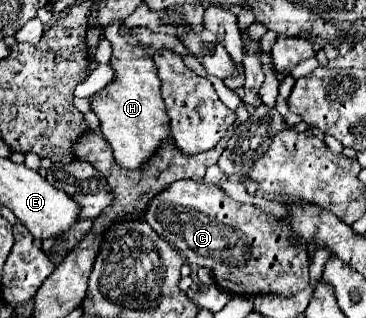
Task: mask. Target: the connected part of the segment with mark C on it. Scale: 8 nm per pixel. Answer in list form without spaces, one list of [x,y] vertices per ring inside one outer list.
[[[190,179],[174,181],[168,189],[156,193],[150,199],[144,211],[144,219],[162,239],[166,239],[174,249],[178,249],[188,259],[188,263],[210,269],[216,275],[216,283],[228,293],[246,295],[246,297],[276,293],[276,295],[292,297],[302,289],[306,289],[306,285],[310,283],[308,251],[304,245],[294,245],[288,241],[290,229],[282,221],[272,219],[270,213],[264,213],[254,205],[244,205],[234,201],[220,187],[194,183]]]

